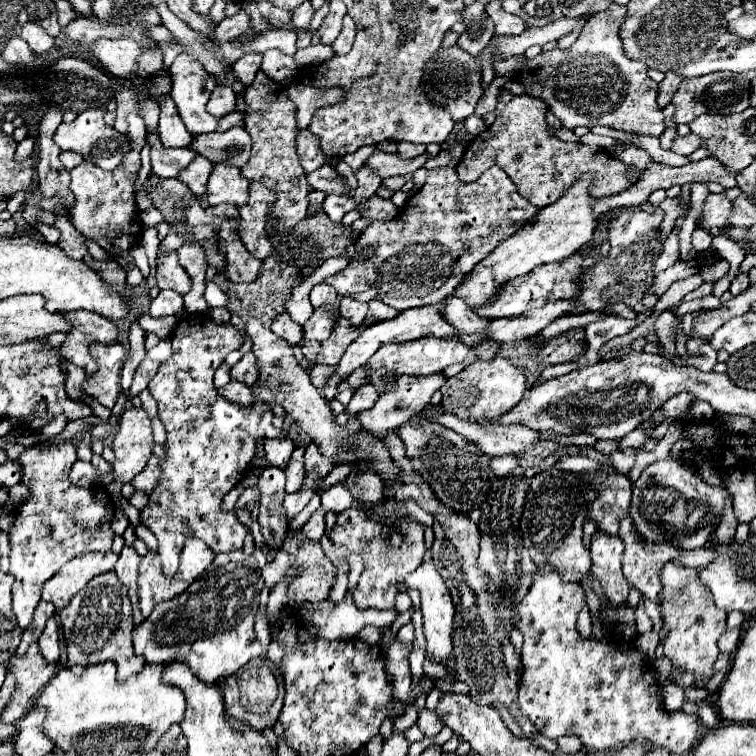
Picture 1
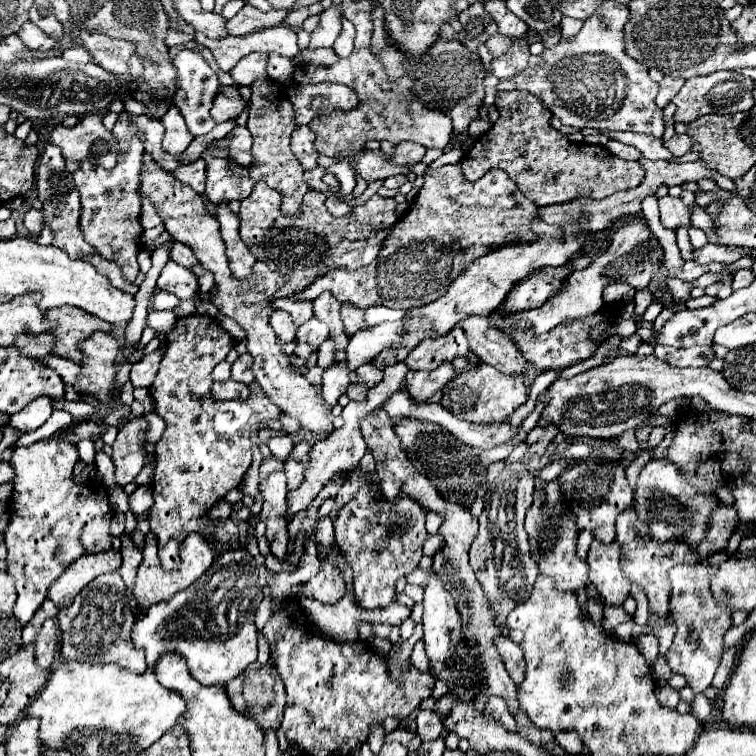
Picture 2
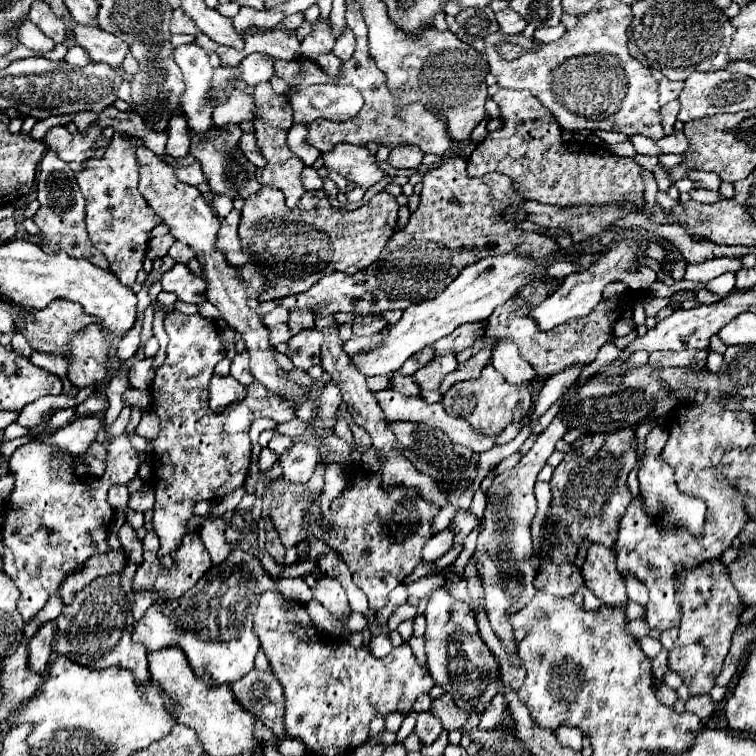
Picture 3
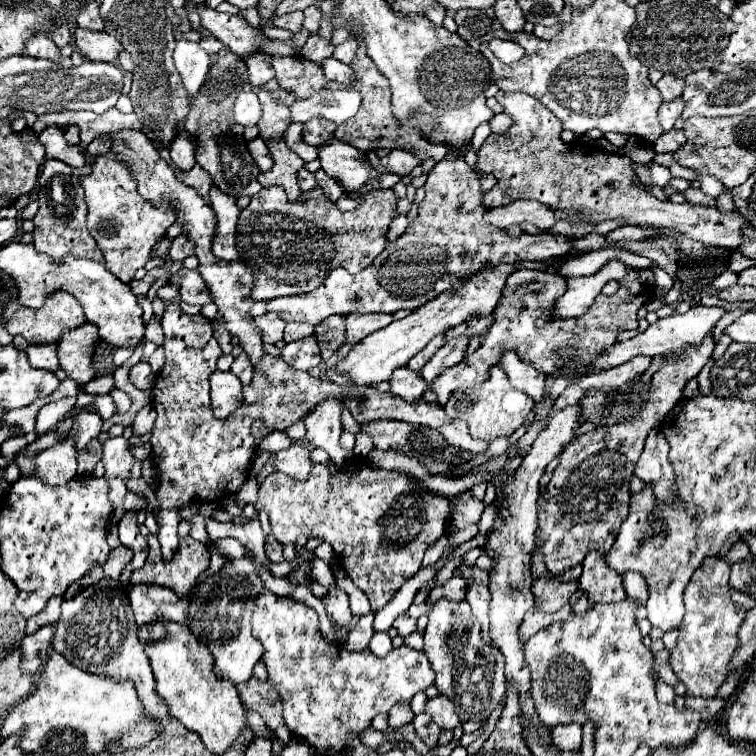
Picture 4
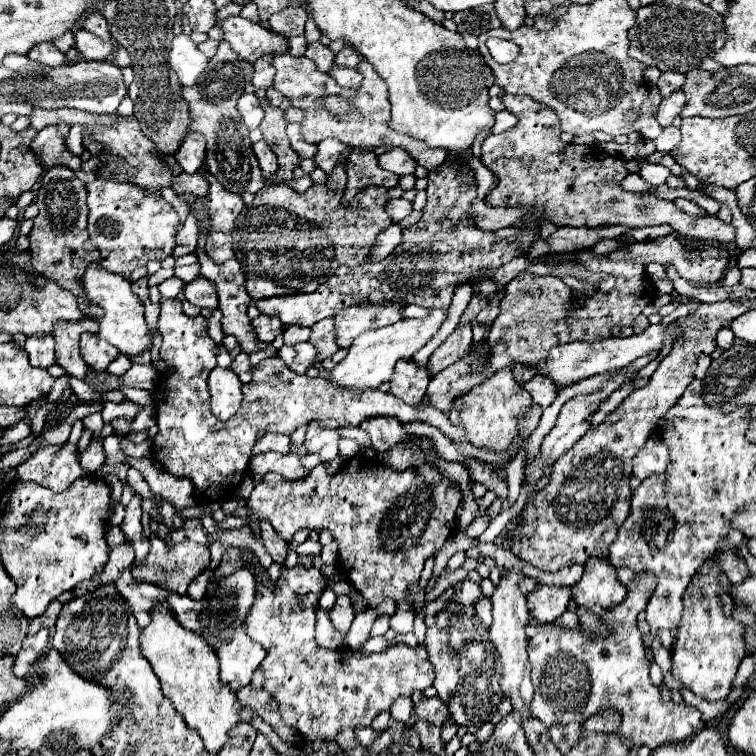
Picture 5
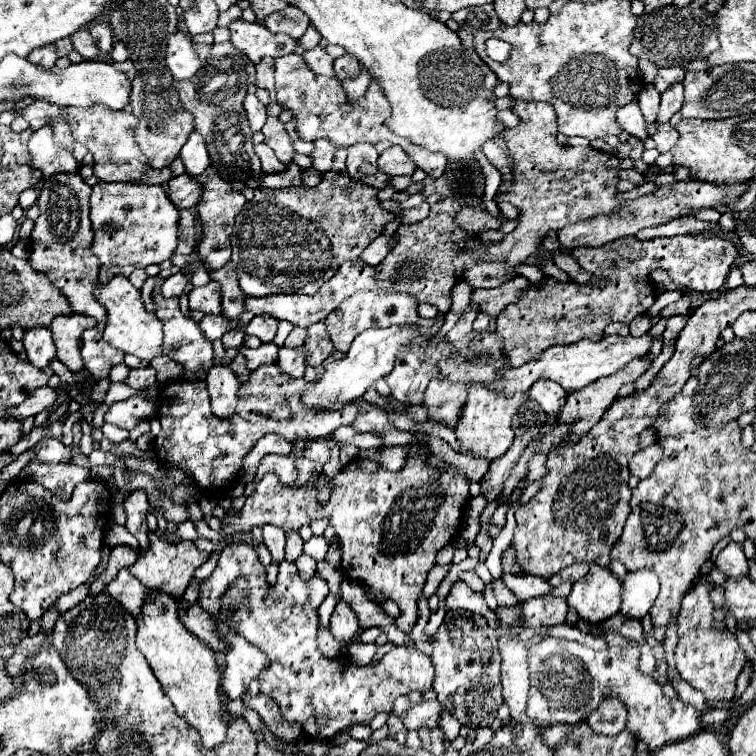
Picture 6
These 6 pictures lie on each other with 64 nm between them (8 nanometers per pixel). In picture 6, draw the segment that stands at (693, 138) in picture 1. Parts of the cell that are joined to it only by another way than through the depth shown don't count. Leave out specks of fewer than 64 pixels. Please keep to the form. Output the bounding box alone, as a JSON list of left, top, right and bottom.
[654,124,678,152]

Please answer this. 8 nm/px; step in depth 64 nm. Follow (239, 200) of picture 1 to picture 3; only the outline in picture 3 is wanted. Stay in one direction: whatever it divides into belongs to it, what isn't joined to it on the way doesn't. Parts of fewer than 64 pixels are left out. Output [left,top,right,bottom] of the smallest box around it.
[190,124,260,198]

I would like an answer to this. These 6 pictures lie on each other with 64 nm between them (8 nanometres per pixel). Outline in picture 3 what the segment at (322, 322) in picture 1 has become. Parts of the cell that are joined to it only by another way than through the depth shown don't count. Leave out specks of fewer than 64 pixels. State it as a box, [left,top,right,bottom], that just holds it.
[288,326,324,370]

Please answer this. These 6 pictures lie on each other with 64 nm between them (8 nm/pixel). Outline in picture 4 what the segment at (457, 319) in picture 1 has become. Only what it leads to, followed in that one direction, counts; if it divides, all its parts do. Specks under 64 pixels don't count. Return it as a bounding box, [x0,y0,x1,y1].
[498,350,548,402]

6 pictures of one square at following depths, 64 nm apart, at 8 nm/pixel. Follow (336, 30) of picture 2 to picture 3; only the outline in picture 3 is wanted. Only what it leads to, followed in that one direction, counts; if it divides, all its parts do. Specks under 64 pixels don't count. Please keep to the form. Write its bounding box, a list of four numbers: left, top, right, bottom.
[300,18,336,58]

